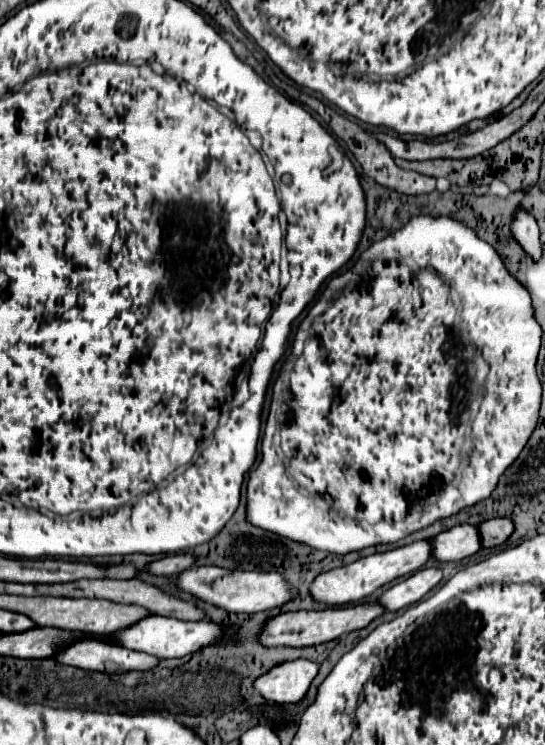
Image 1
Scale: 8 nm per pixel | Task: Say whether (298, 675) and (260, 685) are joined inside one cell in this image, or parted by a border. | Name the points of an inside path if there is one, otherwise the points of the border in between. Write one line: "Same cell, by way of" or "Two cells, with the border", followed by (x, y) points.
Same cell, by way of (291, 670), (283, 678)

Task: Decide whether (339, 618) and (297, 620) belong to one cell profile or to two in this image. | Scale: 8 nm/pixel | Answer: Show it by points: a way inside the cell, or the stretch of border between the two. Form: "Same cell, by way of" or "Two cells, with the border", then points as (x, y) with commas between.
Same cell, by way of (318, 616)

